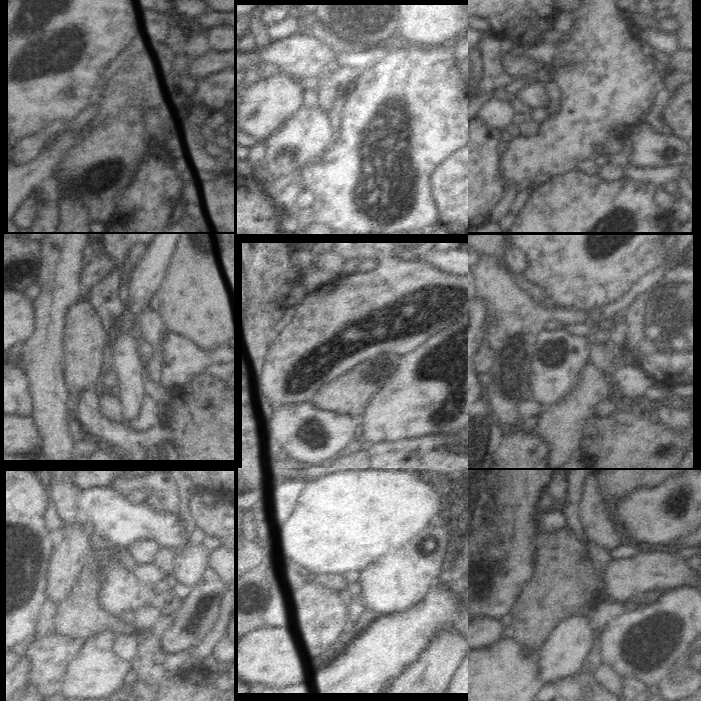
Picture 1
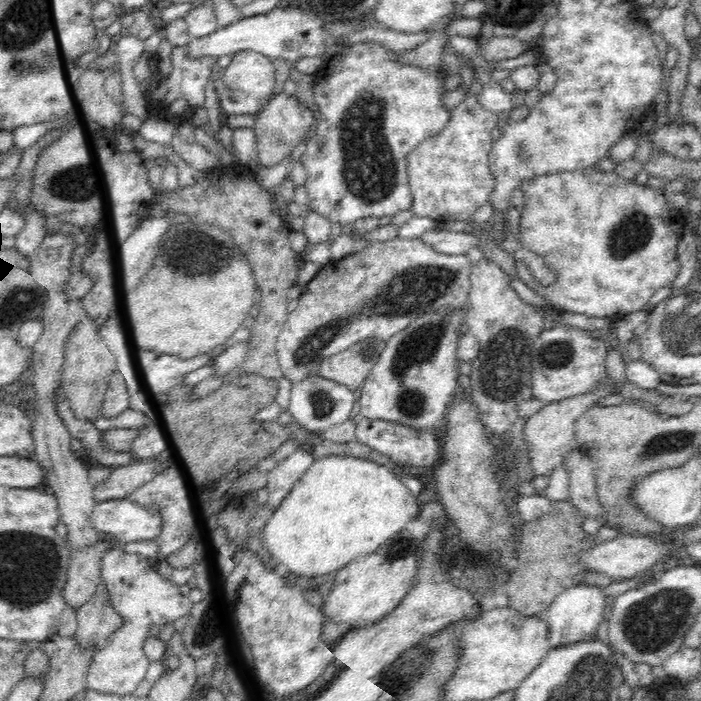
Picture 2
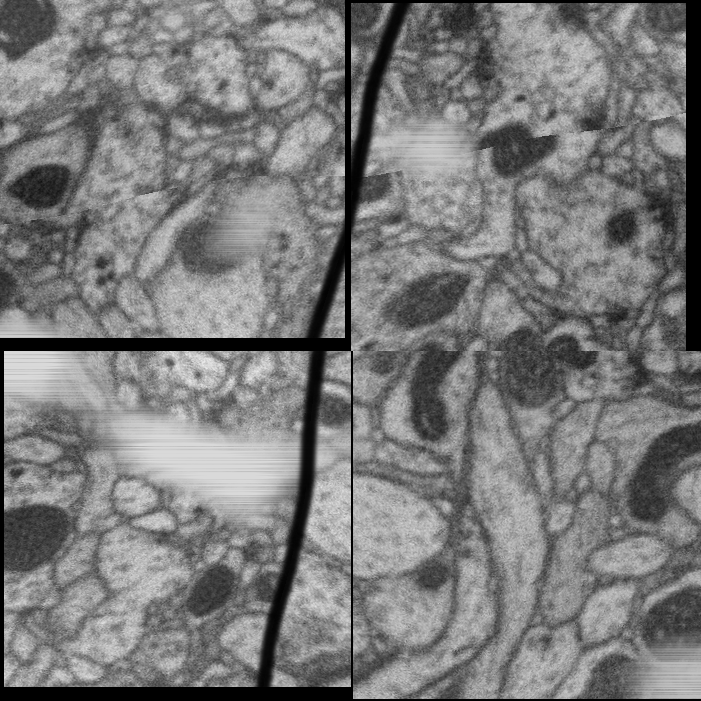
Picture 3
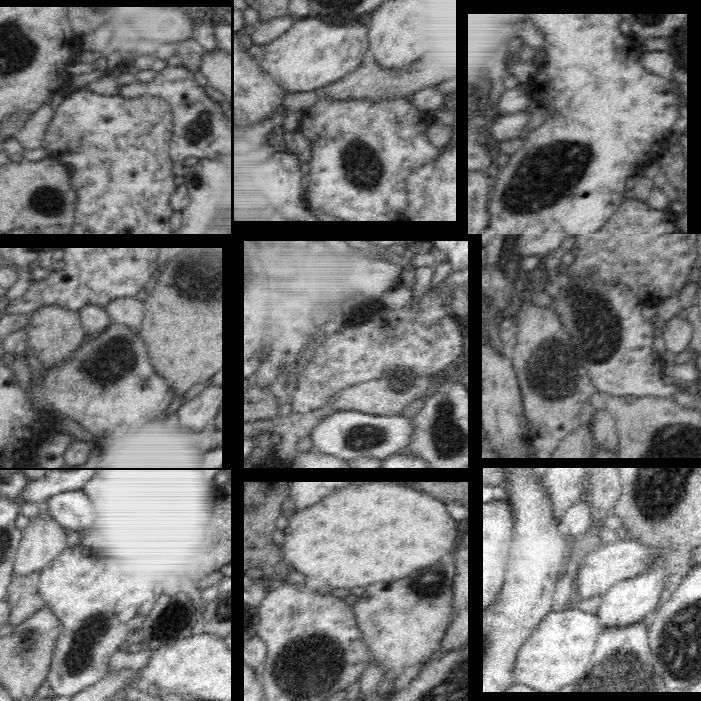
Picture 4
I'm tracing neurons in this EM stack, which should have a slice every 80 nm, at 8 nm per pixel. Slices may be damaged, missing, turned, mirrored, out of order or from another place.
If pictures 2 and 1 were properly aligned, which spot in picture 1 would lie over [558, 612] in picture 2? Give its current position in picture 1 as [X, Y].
[558, 635]

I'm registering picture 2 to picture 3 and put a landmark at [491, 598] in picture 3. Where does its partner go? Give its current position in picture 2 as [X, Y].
[454, 572]

